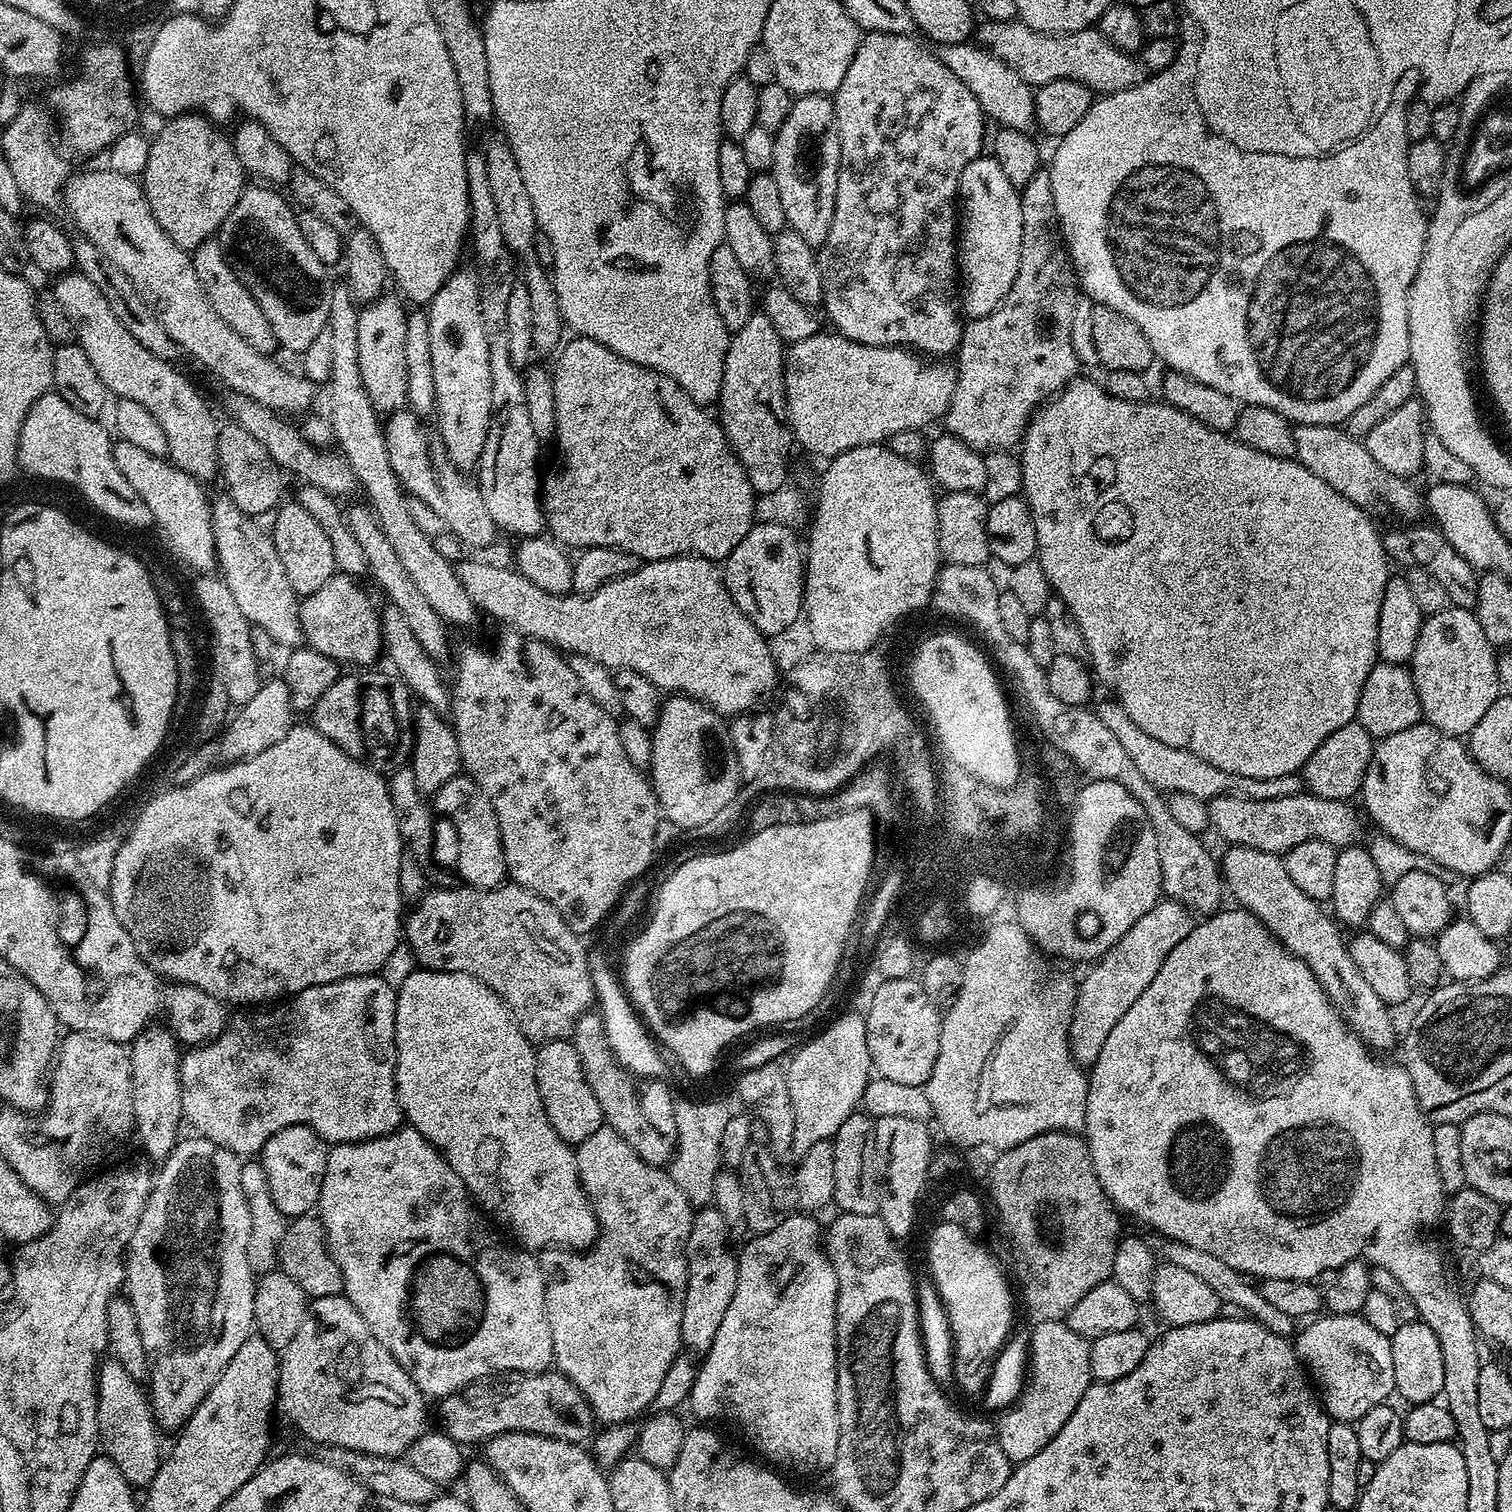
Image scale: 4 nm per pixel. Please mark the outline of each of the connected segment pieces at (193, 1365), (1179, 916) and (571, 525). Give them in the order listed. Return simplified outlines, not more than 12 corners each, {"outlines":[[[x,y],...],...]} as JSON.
{"outlines":[[[181,1139],[126,1249],[161,1429],[254,1332],[242,1160]],[[1157,901],[1076,990],[1068,1049],[1091,1066],[1118,1018],[1190,934]],[[576,336],[551,539],[713,562],[758,494],[719,419]]]}

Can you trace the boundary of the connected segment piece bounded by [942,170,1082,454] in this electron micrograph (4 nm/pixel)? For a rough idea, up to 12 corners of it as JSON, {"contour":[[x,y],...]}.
{"contour":[[1051,171],[1020,189],[1022,254],[965,323],[942,424],[1015,449],[1082,368]]}

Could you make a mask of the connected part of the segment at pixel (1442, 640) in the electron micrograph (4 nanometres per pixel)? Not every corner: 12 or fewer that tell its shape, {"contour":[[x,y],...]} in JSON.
{"contour":[[1473,609],[1427,617],[1410,661],[1421,717],[1467,737],[1501,695]]}

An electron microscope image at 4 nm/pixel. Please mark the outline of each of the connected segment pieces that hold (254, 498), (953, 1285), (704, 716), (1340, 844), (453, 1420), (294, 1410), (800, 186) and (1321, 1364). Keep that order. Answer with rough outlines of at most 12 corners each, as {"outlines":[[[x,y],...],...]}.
{"outlines":[[[231,422],[216,434],[226,494],[251,518],[276,508],[282,469]],[[953,1224],[928,1240],[954,1384],[983,1393],[1013,1331],[1000,1264]],[[672,694],[651,729],[663,819],[701,830],[742,787],[728,725]],[[1307,790],[1207,801],[1225,845],[1283,854],[1302,842],[1359,845],[1349,801]],[[559,1370],[439,1397],[461,1446],[507,1432],[580,1444],[592,1407]],[[343,1294],[315,1298],[278,1400],[316,1444],[400,1458],[430,1404]],[[793,99],[770,171],[789,228],[819,249],[842,158],[835,103]],[[1324,1314],[1295,1337],[1313,1381],[1395,1393],[1391,1339],[1363,1315]]]}

